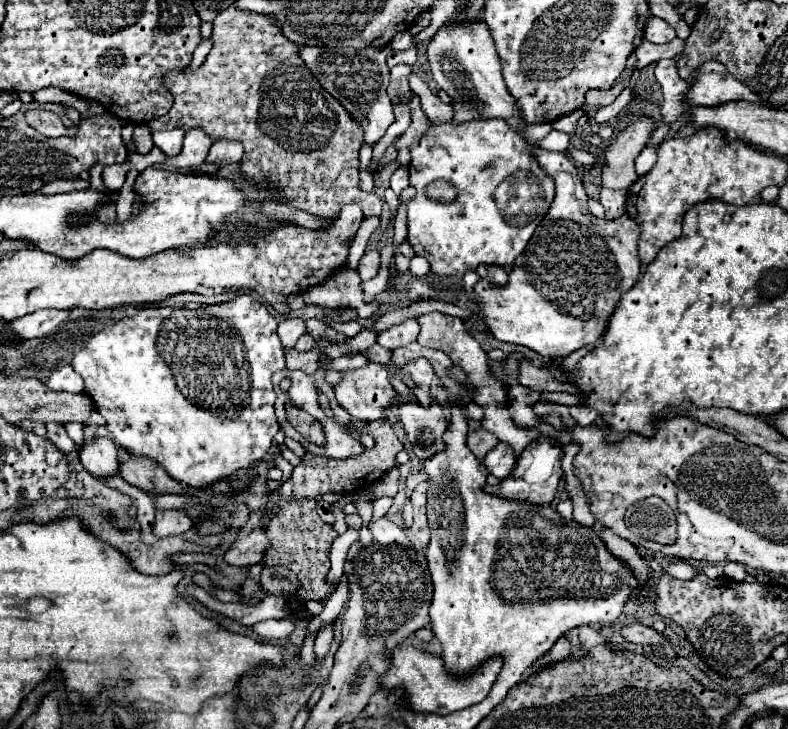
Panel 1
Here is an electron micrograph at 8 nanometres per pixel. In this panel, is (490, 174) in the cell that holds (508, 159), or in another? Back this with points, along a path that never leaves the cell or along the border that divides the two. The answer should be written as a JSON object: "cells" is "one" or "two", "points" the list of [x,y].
{"cells":"one","points":[[499,171]]}

